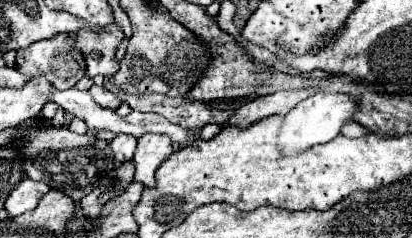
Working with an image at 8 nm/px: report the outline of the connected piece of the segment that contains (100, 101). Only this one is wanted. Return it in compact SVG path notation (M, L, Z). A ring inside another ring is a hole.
M93 85L93 87L89 89L89 93L91 93L91 97L97 101L97 105L101 105L101 107L117 109L117 107L121 105L121 99L119 99L113 91L109 91L107 87L103 87L103 85Z

